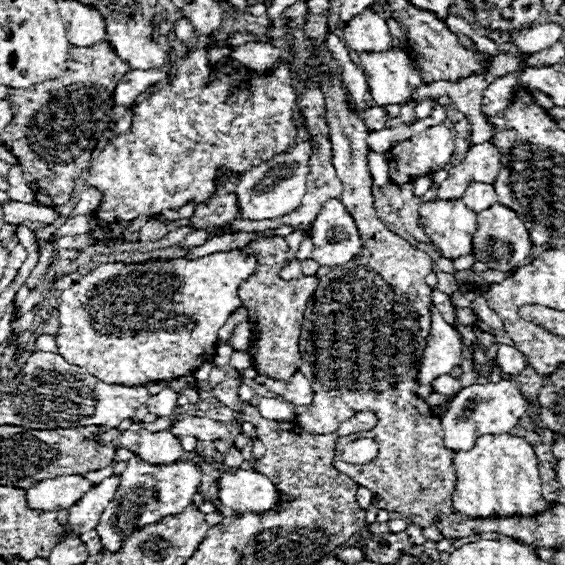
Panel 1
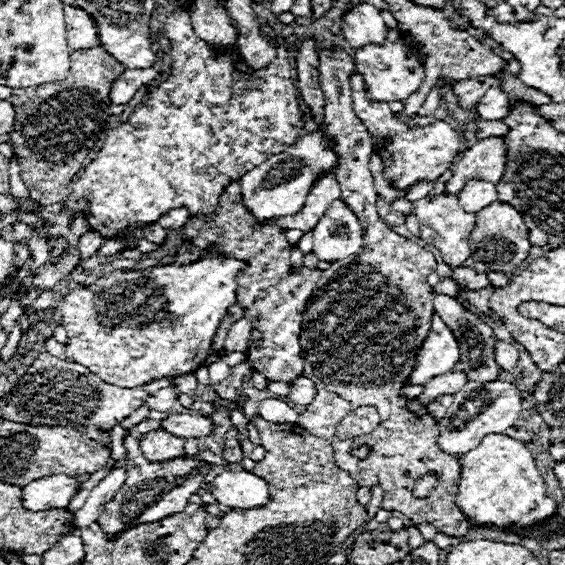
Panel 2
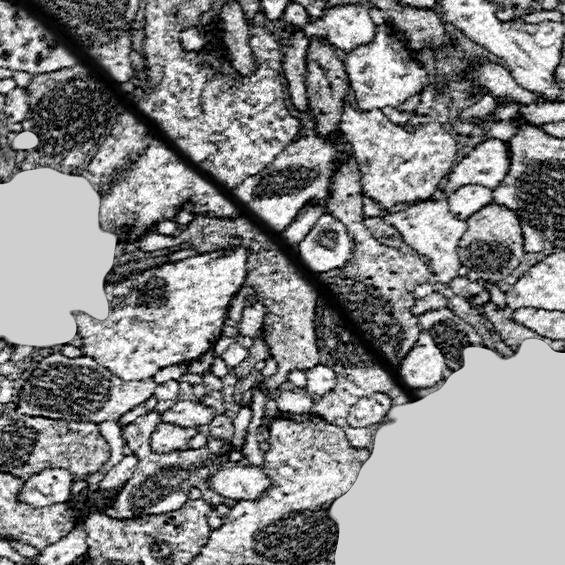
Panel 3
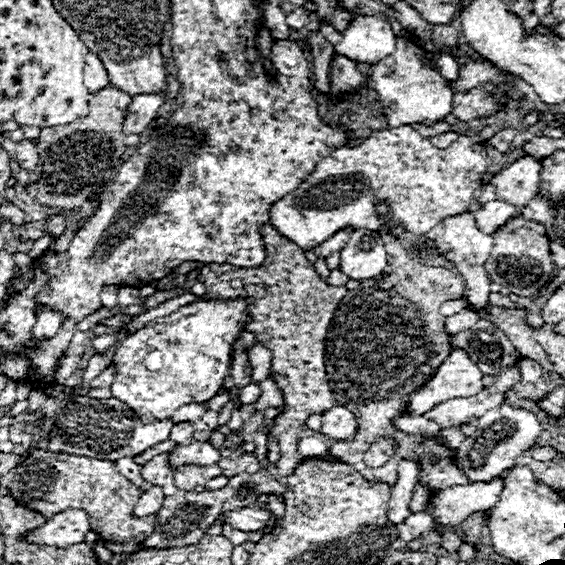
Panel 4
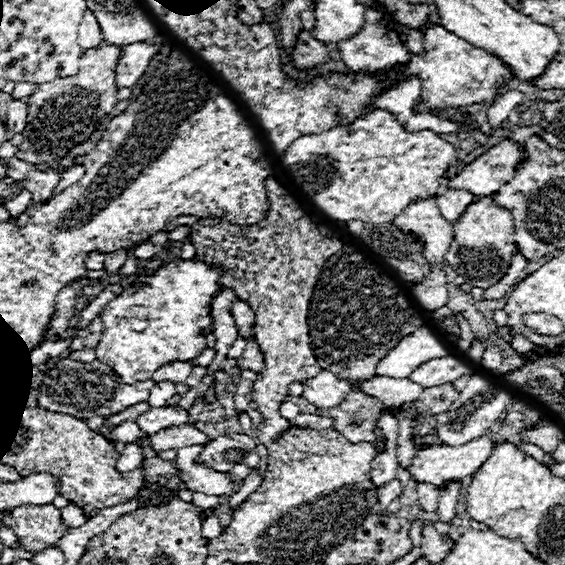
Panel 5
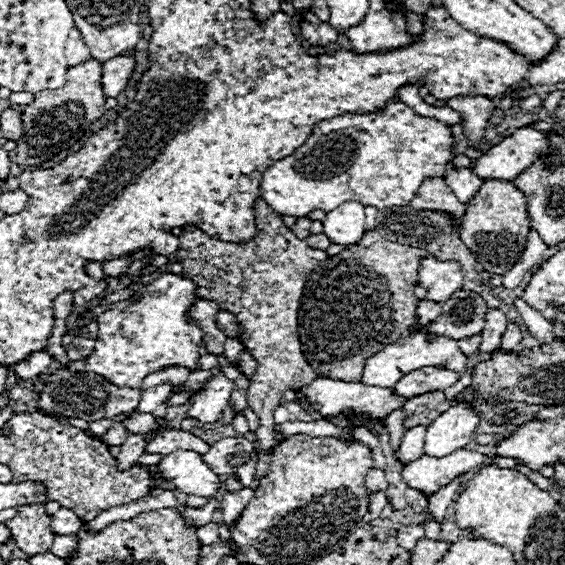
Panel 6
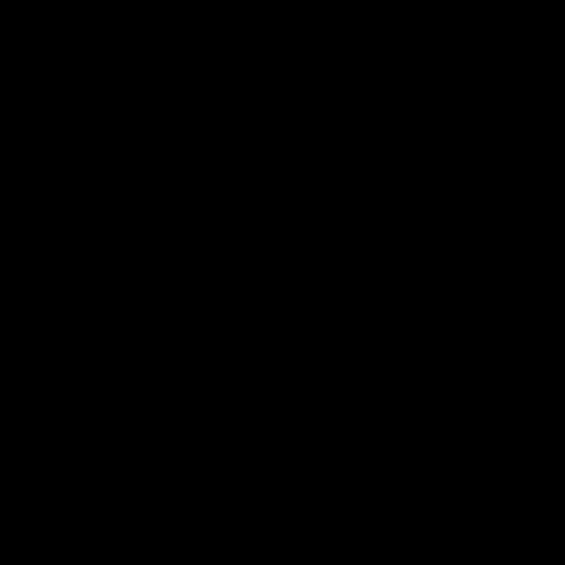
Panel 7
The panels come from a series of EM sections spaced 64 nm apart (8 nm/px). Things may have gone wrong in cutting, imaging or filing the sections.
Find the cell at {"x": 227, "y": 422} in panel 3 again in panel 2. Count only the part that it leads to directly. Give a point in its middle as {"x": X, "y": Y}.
{"x": 208, "y": 444}

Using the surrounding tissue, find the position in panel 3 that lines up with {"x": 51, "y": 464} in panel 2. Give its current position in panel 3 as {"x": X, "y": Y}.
{"x": 56, "y": 459}

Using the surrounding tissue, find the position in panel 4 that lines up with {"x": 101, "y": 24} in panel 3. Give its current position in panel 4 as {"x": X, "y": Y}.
{"x": 135, "y": 39}

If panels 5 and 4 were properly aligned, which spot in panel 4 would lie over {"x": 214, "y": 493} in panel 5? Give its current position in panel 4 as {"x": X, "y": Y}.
{"x": 239, "y": 527}

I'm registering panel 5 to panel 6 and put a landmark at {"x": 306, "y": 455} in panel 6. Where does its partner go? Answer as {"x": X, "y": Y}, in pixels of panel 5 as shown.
{"x": 313, "y": 448}

